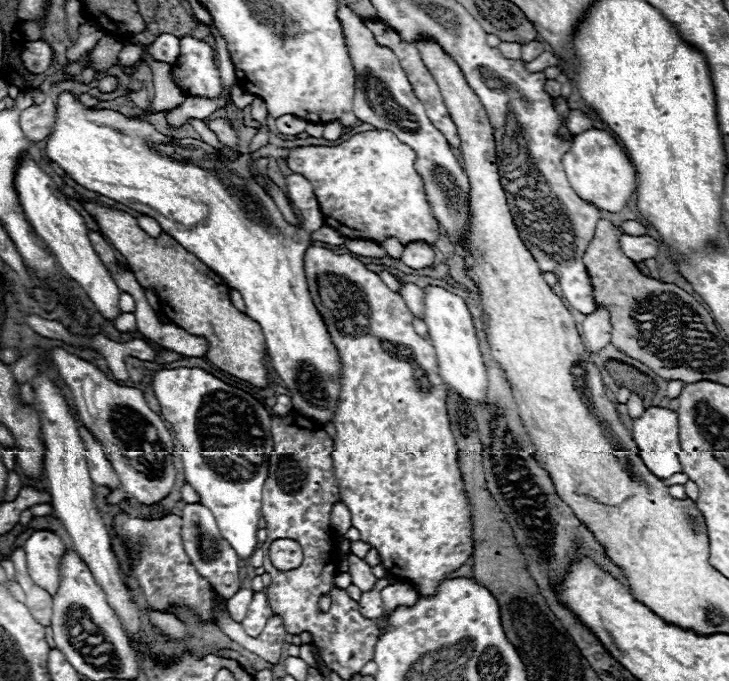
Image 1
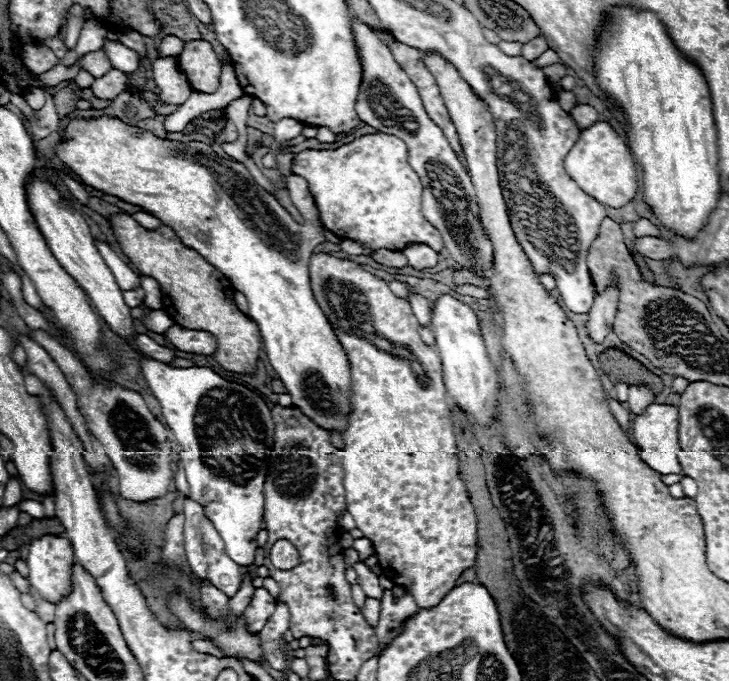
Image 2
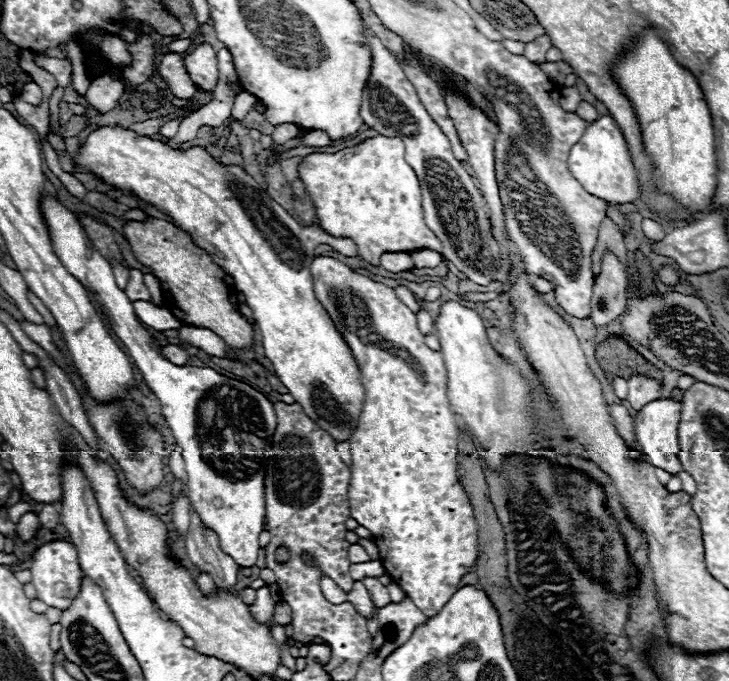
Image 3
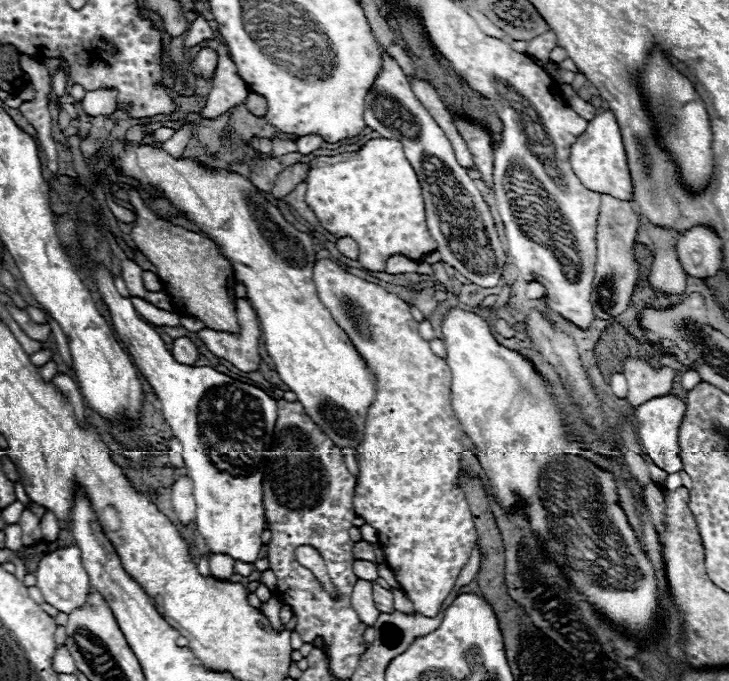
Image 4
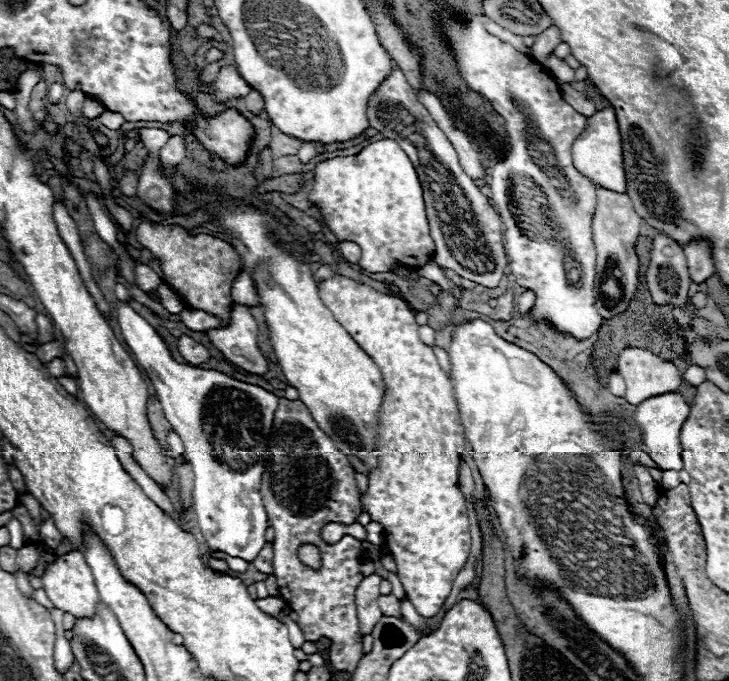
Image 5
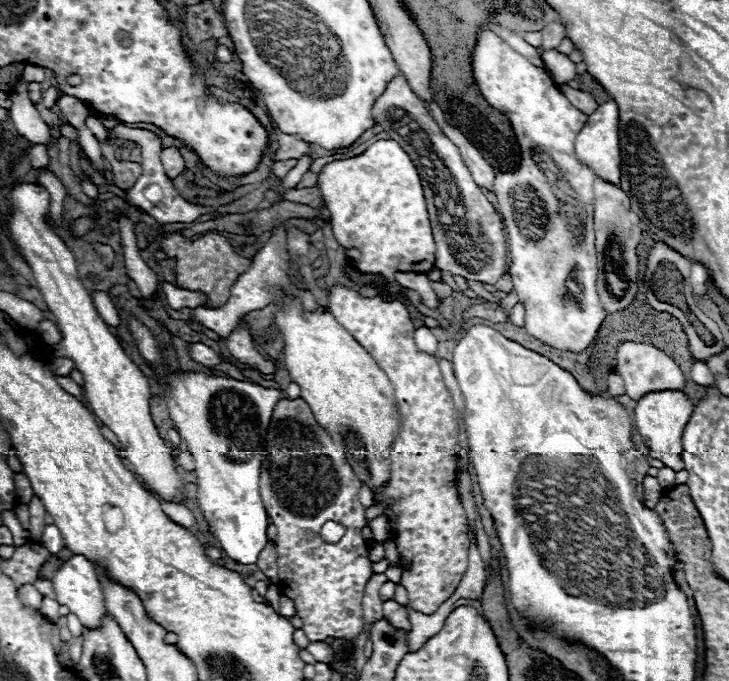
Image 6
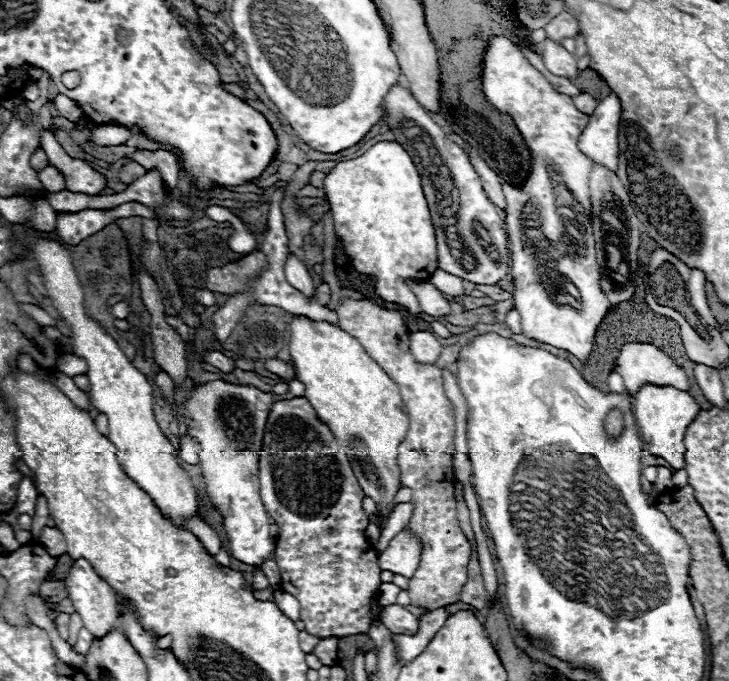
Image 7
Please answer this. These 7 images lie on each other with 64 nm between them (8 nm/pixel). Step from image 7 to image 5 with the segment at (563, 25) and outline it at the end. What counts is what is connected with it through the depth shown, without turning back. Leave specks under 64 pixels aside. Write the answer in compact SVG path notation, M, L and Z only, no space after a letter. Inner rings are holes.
M550 26L548 30L544 30L542 34L536 36L536 42L530 46L532 48L532 54L534 54L534 60L536 62L544 62L546 56L552 54L552 50L560 44L560 32L556 26Z

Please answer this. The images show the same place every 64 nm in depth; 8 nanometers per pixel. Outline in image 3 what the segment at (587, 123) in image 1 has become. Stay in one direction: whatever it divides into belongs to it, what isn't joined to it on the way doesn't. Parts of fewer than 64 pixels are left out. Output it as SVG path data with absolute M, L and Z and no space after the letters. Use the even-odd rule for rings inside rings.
M580 102L578 108L576 108L576 114L578 114L584 122L594 122L594 120L600 118L598 112L596 112L596 108L594 108L592 104L588 104L588 102Z

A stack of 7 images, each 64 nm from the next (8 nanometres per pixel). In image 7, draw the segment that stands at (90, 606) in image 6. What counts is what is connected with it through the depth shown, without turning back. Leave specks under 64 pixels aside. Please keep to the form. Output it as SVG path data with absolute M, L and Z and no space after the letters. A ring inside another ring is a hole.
M84 558L74 560L72 568L62 578L62 582L64 582L64 588L66 588L66 596L72 600L72 606L80 614L80 618L84 622L84 628L88 632L92 632L94 636L104 636L110 628L116 626L116 622L118 622L118 604L116 604L114 590L104 582L104 578L100 578L96 574L96 570Z

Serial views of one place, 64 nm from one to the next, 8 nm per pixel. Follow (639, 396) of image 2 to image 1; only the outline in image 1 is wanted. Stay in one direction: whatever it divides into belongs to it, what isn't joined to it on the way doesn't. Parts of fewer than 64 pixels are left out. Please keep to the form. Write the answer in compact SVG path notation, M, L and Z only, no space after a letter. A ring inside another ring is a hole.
M636 394L630 396L630 400L626 402L626 408L628 408L628 416L634 418L634 420L640 418L640 414L644 412L644 404L642 404L642 400Z

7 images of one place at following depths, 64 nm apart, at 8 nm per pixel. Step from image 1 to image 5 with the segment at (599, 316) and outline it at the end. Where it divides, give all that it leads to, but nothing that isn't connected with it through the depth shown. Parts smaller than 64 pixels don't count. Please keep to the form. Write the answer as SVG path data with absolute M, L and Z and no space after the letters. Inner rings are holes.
M596 188L596 194L598 194L598 206L596 206L596 216L594 216L594 224L592 224L592 228L594 228L594 244L596 244L596 252L598 252L598 262L596 262L596 290L600 288L600 294L594 294L596 296L596 310L598 310L598 314L602 316L602 318L606 318L606 320L610 320L612 316L616 316L616 314L620 314L620 312L624 312L626 308L628 308L628 304L630 304L630 300L632 300L632 296L634 296L634 292L636 292L636 286L638 286L638 256L636 256L636 250L634 250L634 244L636 244L636 240L638 240L638 236L640 236L640 216L634 212L634 208L632 208L632 202L630 202L630 198L626 196L626 194L616 194L616 192L610 192L610 190L604 190L604 188ZM610 282L610 286L614 286L616 284L616 292L618 292L618 296L612 296L612 294L608 294L608 290L604 288L604 284L608 284Z

